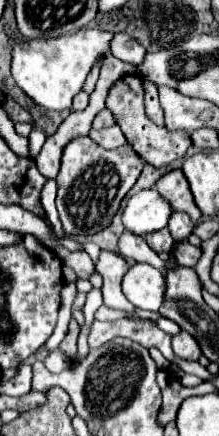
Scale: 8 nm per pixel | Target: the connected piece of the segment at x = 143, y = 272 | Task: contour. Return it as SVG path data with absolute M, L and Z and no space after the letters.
M134 264L122 280L122 290L126 298L142 310L158 312L164 302L166 280L160 270L150 264Z

